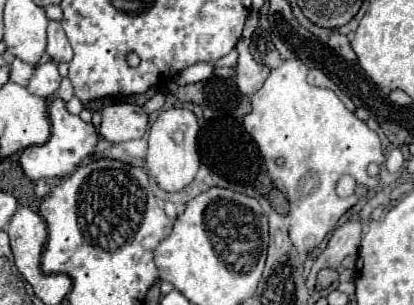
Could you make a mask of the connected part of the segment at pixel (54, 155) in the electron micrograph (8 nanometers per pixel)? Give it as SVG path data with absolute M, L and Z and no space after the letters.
M53 98L49 102L49 120L51 120L51 138L41 146L29 146L23 150L19 162L27 178L39 180L39 178L63 178L73 174L83 160L87 160L95 146L97 146L97 130L91 122L83 122L79 116L71 114L67 110L65 100Z

